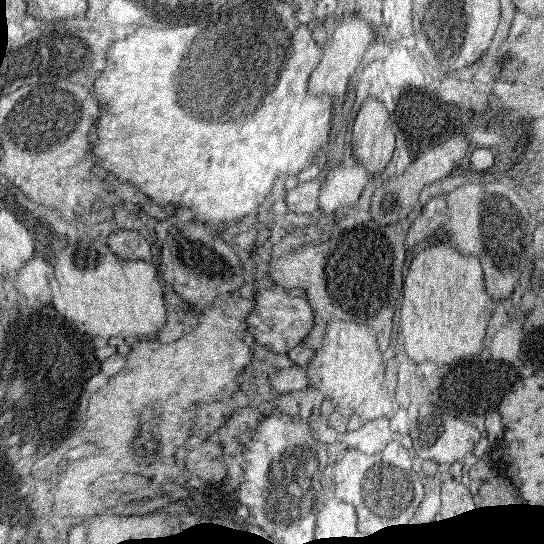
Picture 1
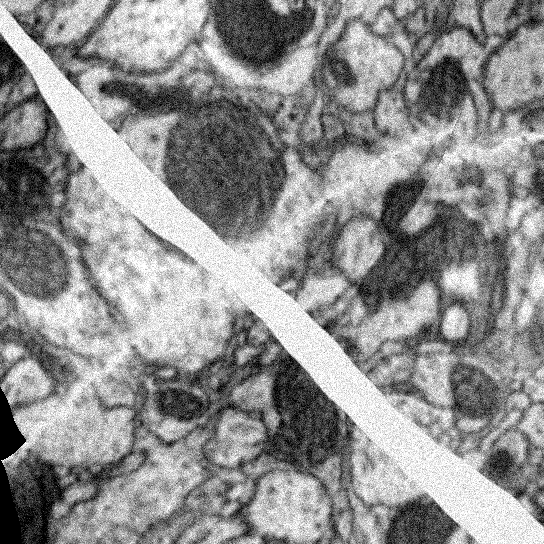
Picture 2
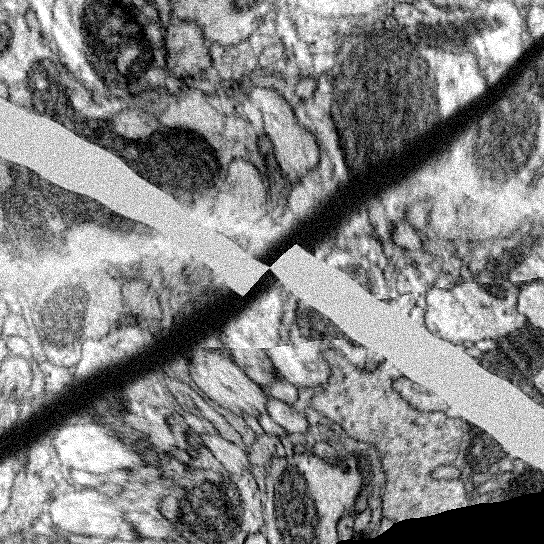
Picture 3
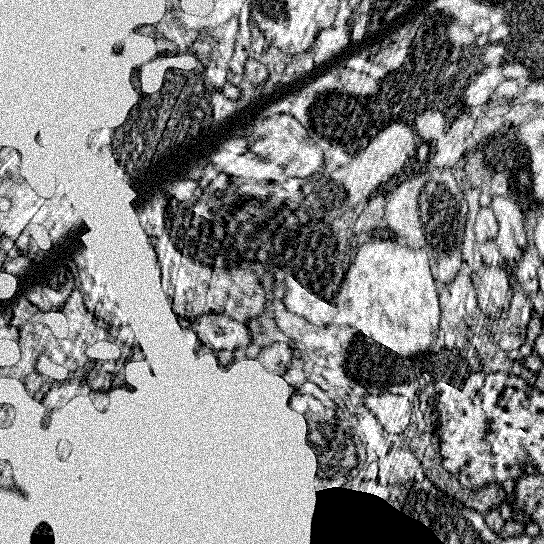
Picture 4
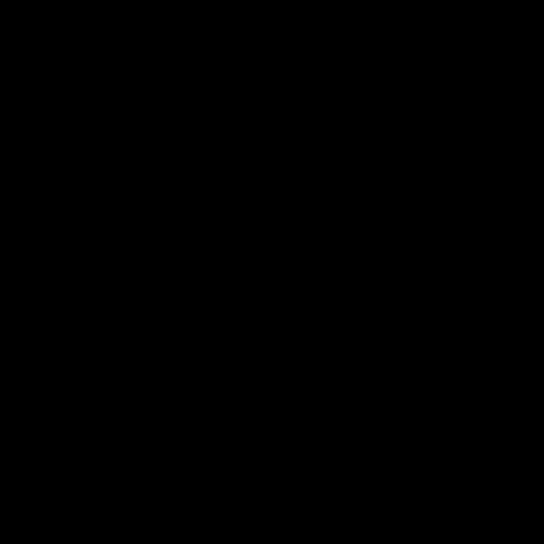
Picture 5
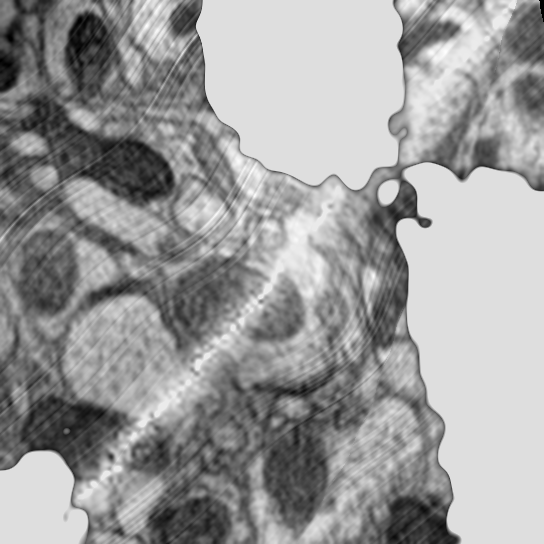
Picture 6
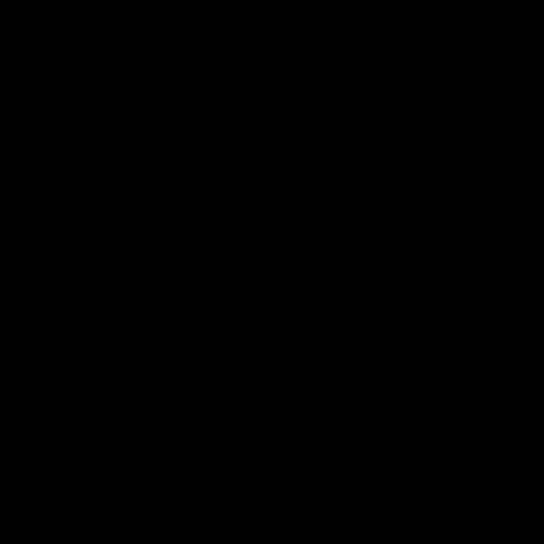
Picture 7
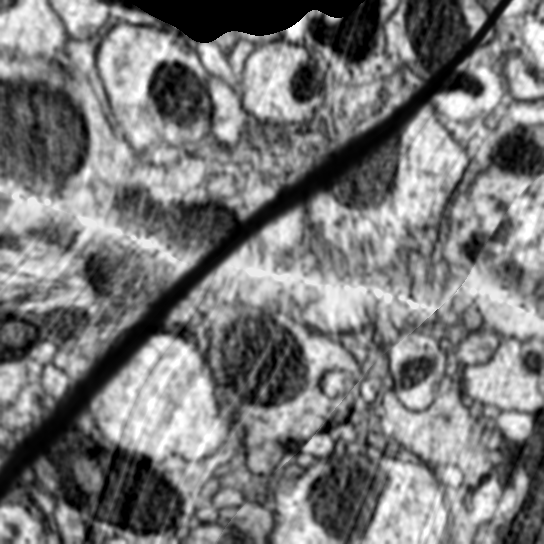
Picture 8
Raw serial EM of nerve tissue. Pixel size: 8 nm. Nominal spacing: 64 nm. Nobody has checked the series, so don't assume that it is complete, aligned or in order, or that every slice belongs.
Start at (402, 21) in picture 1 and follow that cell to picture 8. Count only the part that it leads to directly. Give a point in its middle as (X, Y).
(227, 119)

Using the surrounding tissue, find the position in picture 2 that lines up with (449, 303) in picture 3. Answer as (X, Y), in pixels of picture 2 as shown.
(105, 424)

